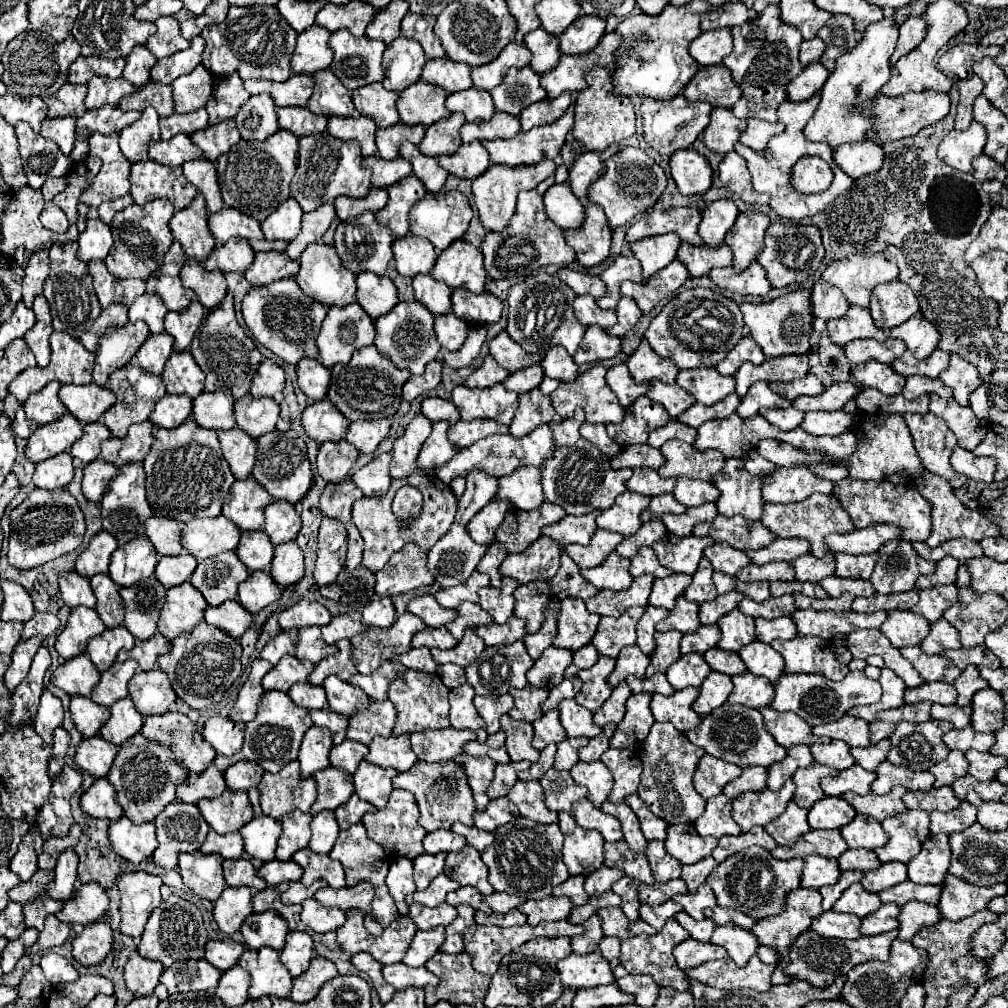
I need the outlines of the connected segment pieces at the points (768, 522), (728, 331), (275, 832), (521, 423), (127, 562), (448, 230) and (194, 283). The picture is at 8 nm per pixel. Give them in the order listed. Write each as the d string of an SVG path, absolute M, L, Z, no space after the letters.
M812 494L804 502L794 504L764 504L762 520L758 522L762 522L762 526L766 526L778 538L806 538L810 542L810 554L814 554L816 558L822 558L828 552L824 536L834 532L846 534L854 530L850 516L840 506L838 498L834 498L832 494Z
M692 288L674 296L650 322L644 336L658 356L674 360L676 366L684 370L716 366L738 344L742 338L742 328L742 312L734 300L708 288Z
M262 814L262 816L254 816L248 824L244 824L240 828L240 834L244 838L246 852L252 858L268 862L274 858L274 850L282 834L282 826L280 826L280 820L274 820Z
M534 388L532 392L526 392L520 396L520 406L510 424L510 434L514 438L526 436L540 424L552 424L552 422L560 422L560 420L562 418L556 414L556 410L550 402L550 396L542 394L538 388Z
M144 536L120 546L110 558L110 578L118 586L132 586L154 574L158 554Z
M450 190L440 194L426 194L412 210L410 210L410 232L414 236L422 236L434 244L438 252L446 250L452 242L460 240L464 232L468 230L468 224L472 220L472 208L468 204L468 198L462 192Z
M190 258L184 262L180 278L182 278L182 286L194 290L194 294L198 296L198 302L206 310L218 306L222 302L222 298L226 296L228 286L226 286L224 274L218 270L208 272L202 268L200 262L194 262Z

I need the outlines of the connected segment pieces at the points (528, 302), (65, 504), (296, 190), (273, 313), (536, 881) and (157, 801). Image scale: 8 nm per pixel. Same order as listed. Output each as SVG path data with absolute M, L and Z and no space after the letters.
M542 272L538 276L526 278L524 282L510 288L506 332L514 342L518 342L526 352L532 354L544 354L550 346L558 346L558 344L564 346L568 354L574 354L586 330L586 326L582 326L574 318L574 310L572 310L574 298L576 294L556 274Z
M36 488L28 494L28 498L18 504L10 514L10 546L8 546L8 562L16 568L34 568L42 566L58 556L64 556L76 550L82 544L84 514L74 496L68 490L42 490Z
M328 132L324 134L316 134L316 136L302 136L300 138L300 148L298 148L298 170L292 178L292 186L290 186L290 194L296 198L296 202L300 204L300 208L304 212L312 212L322 204L332 204L336 196L344 194L350 198L362 198L366 196L370 190L370 170L366 170L362 166L362 154L360 154L360 146L354 140L338 140L332 138Z
M282 278L270 286L254 286L242 300L242 316L254 340L288 364L296 364L304 356L318 358L316 338L326 312L324 304L302 294L294 278Z
M516 818L514 824L496 828L496 842L482 852L488 866L488 882L496 892L522 894L528 900L542 900L550 896L552 888L562 884L570 874L562 862L562 832L558 824L536 824L530 818Z
M140 732L120 746L108 774L110 784L116 788L116 802L122 806L124 816L134 824L154 820L160 810L164 810L164 806L176 798L176 786L186 778L188 770L174 758L174 754L166 746L148 742Z

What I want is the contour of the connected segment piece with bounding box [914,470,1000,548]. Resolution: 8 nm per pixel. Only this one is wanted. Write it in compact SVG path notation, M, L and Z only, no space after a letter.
M922 470L922 478L914 478L916 480L916 488L920 490L920 494L930 502L932 506L932 534L930 538L926 540L928 546L938 546L946 540L952 540L952 538L968 538L968 540L984 540L984 538L990 538L990 536L998 536L998 526L994 526L988 518L982 518L982 514L978 510L972 510L968 506L964 506L952 492L952 486L942 478L942 476L936 476L928 470Z

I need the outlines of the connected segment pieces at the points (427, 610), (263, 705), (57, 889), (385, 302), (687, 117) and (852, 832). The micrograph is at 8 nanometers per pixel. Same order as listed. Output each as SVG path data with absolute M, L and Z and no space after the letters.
M424 594L424 596L412 598L408 602L408 612L420 616L426 622L426 626L430 626L430 628L440 628L446 622L456 618L456 610L442 608L432 594Z
M280 690L264 692L258 704L256 718L246 724L246 738L244 738L242 750L234 756L216 756L214 766L220 772L224 772L228 766L240 760L252 760L252 762L258 762L266 772L278 772L282 766L298 758L302 736L310 726L312 726L312 720L308 716L308 710L296 706L288 694L282 694Z
M64 850L58 856L56 868L54 868L56 876L50 882L50 886L46 886L46 894L60 902L66 902L76 890L76 880L78 880L76 868L78 868L78 856L74 854L74 850Z
M362 272L356 276L356 302L366 310L370 318L380 318L398 304L396 286L388 276Z
M682 94L674 96L672 100L666 100L666 102L652 100L652 98L642 98L640 114L642 114L642 120L644 120L644 138L650 144L650 148L654 148L660 154L670 156L676 150L692 146L692 142L708 126L710 112L712 112L710 104L706 104L706 102L690 102Z
M858 814L840 832L842 832L842 838L846 840L848 848L874 850L874 848L880 848L886 844L886 832L882 830L880 822L874 818L866 818L864 814Z

